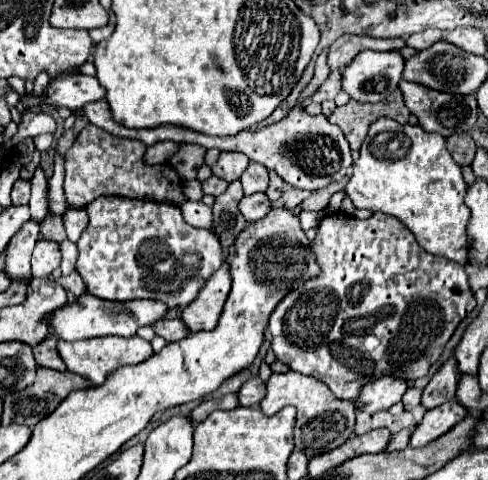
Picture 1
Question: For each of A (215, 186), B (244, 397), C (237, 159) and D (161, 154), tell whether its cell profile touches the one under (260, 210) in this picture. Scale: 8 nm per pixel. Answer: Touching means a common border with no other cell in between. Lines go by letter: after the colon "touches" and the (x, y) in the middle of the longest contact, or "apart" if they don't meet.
A: apart
B: apart
C: apart
D: apart

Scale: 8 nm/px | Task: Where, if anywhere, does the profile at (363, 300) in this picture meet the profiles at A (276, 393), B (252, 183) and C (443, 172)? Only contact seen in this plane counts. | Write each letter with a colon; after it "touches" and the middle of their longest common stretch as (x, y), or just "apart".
A: touches (324, 383)
B: apart
C: touches (416, 238)

